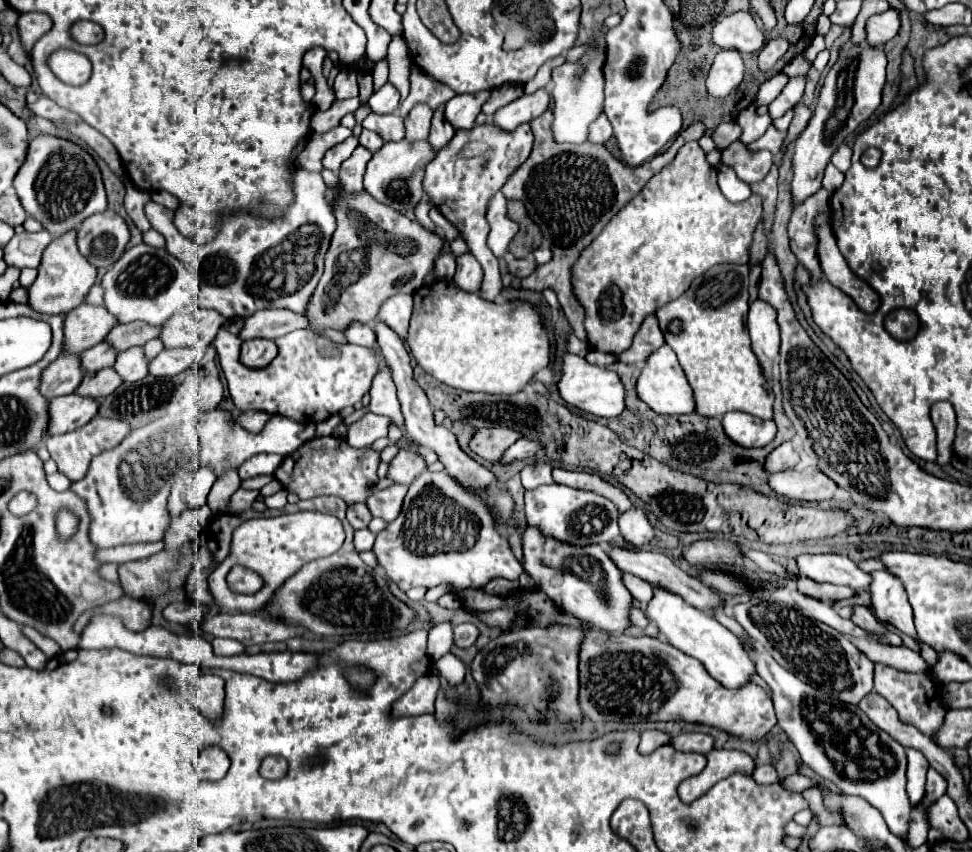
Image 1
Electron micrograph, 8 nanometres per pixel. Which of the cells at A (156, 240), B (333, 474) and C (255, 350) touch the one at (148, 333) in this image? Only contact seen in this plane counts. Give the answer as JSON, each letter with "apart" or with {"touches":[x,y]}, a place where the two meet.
{"A":"apart","B":"apart","C":"apart"}

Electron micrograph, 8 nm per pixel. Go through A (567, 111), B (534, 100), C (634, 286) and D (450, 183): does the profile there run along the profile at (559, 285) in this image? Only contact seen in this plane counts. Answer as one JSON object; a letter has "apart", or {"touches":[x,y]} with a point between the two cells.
{"A":{"touches":[564,142]},"B":{"touches":[537,115]},"C":{"touches":[602,230]},"D":{"touches":[525,159]}}

